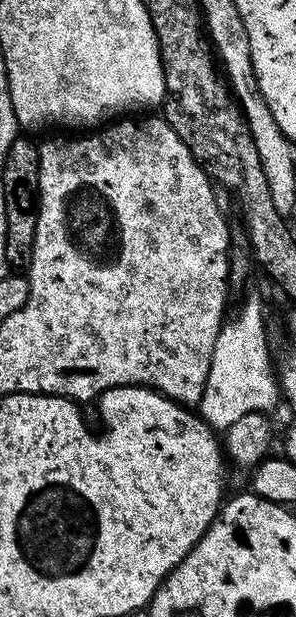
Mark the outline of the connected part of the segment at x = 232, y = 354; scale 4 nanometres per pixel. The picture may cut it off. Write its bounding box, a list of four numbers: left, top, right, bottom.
[202,297,280,431]

